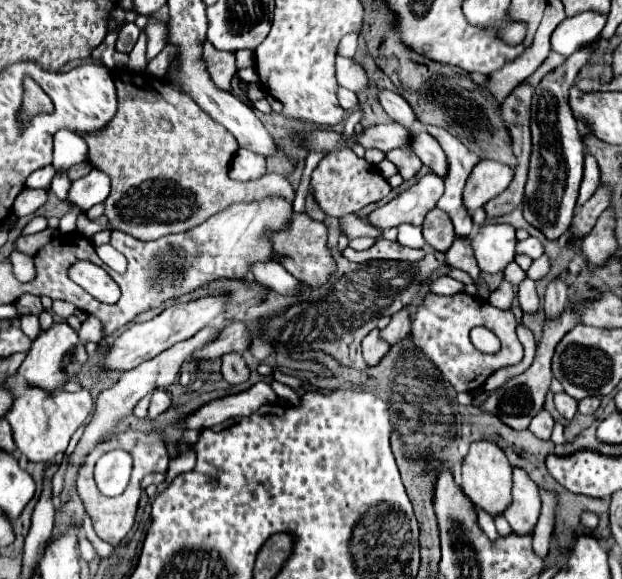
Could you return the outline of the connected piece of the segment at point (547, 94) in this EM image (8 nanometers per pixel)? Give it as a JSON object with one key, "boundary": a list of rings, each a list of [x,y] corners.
{"boundary":[[[597,41],[577,49],[567,61],[555,71],[547,73],[543,81],[535,87],[533,107],[531,107],[531,135],[533,135],[533,153],[529,165],[529,179],[525,185],[525,219],[541,229],[549,239],[561,237],[573,221],[573,211],[579,195],[579,185],[583,179],[583,139],[577,129],[577,119],[571,113],[567,91],[575,83],[579,69],[587,63],[595,49]]]}

